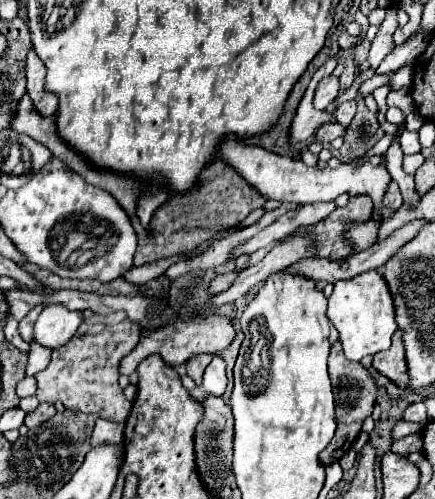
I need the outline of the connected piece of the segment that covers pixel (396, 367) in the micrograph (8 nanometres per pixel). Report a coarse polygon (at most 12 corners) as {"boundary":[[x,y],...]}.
{"boundary":[[403,330],[377,352],[373,368],[397,386],[409,384]]}

